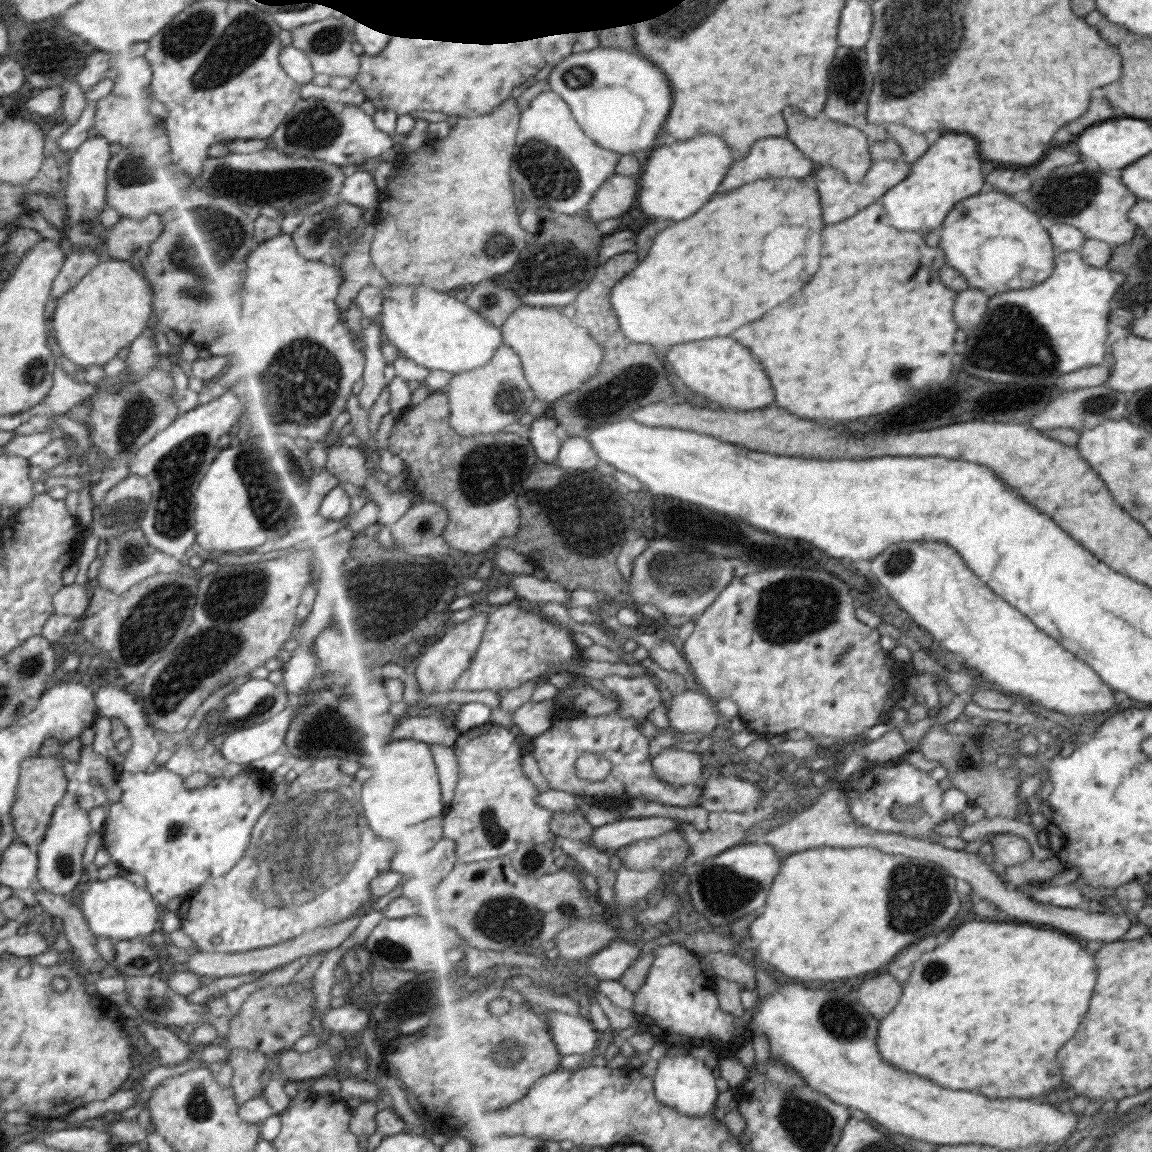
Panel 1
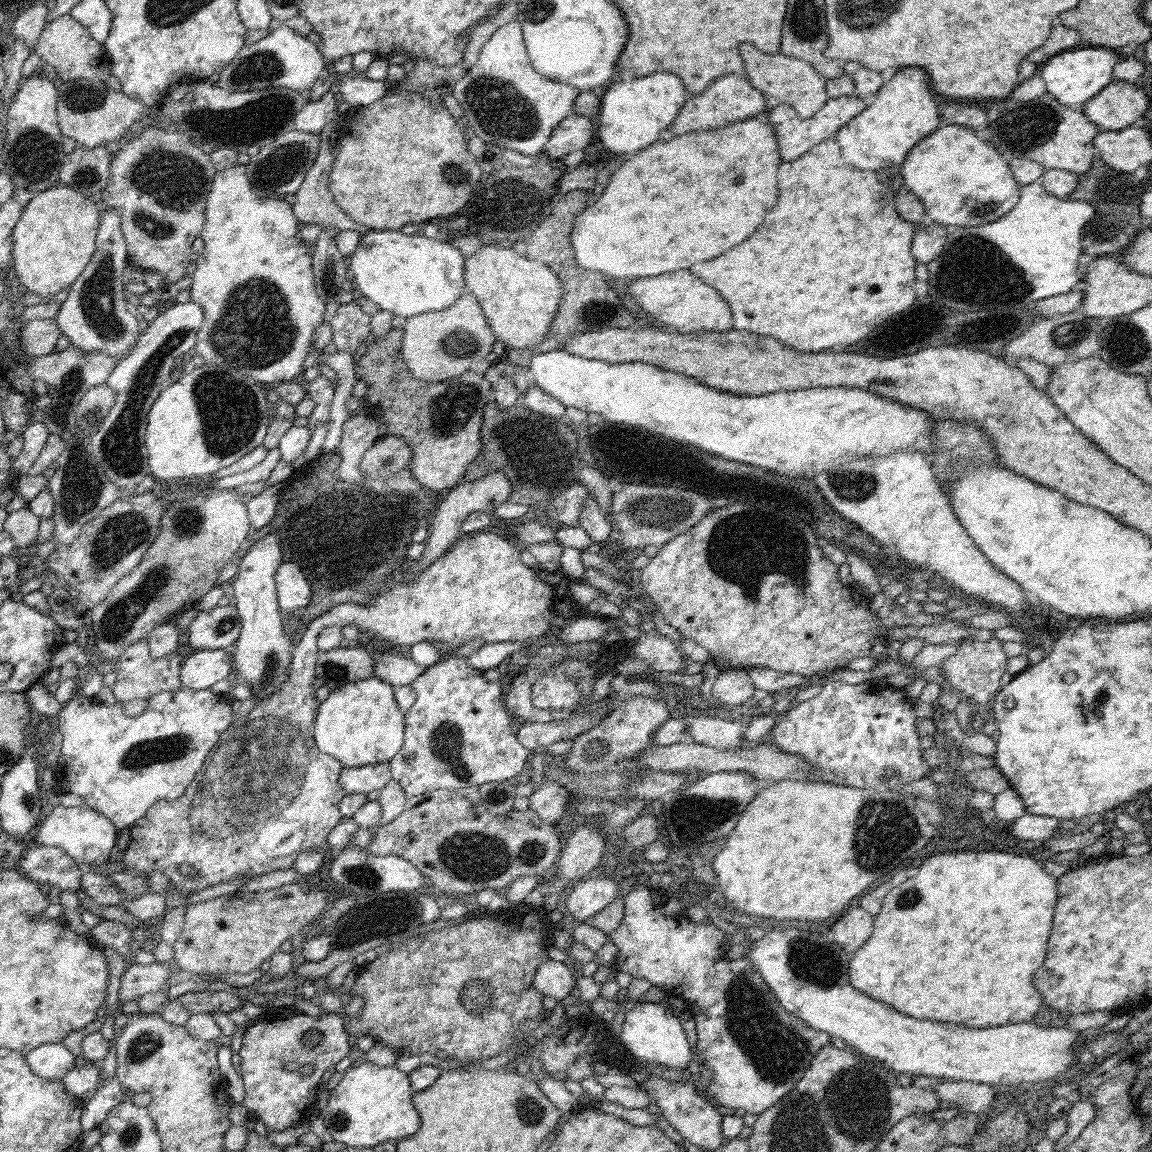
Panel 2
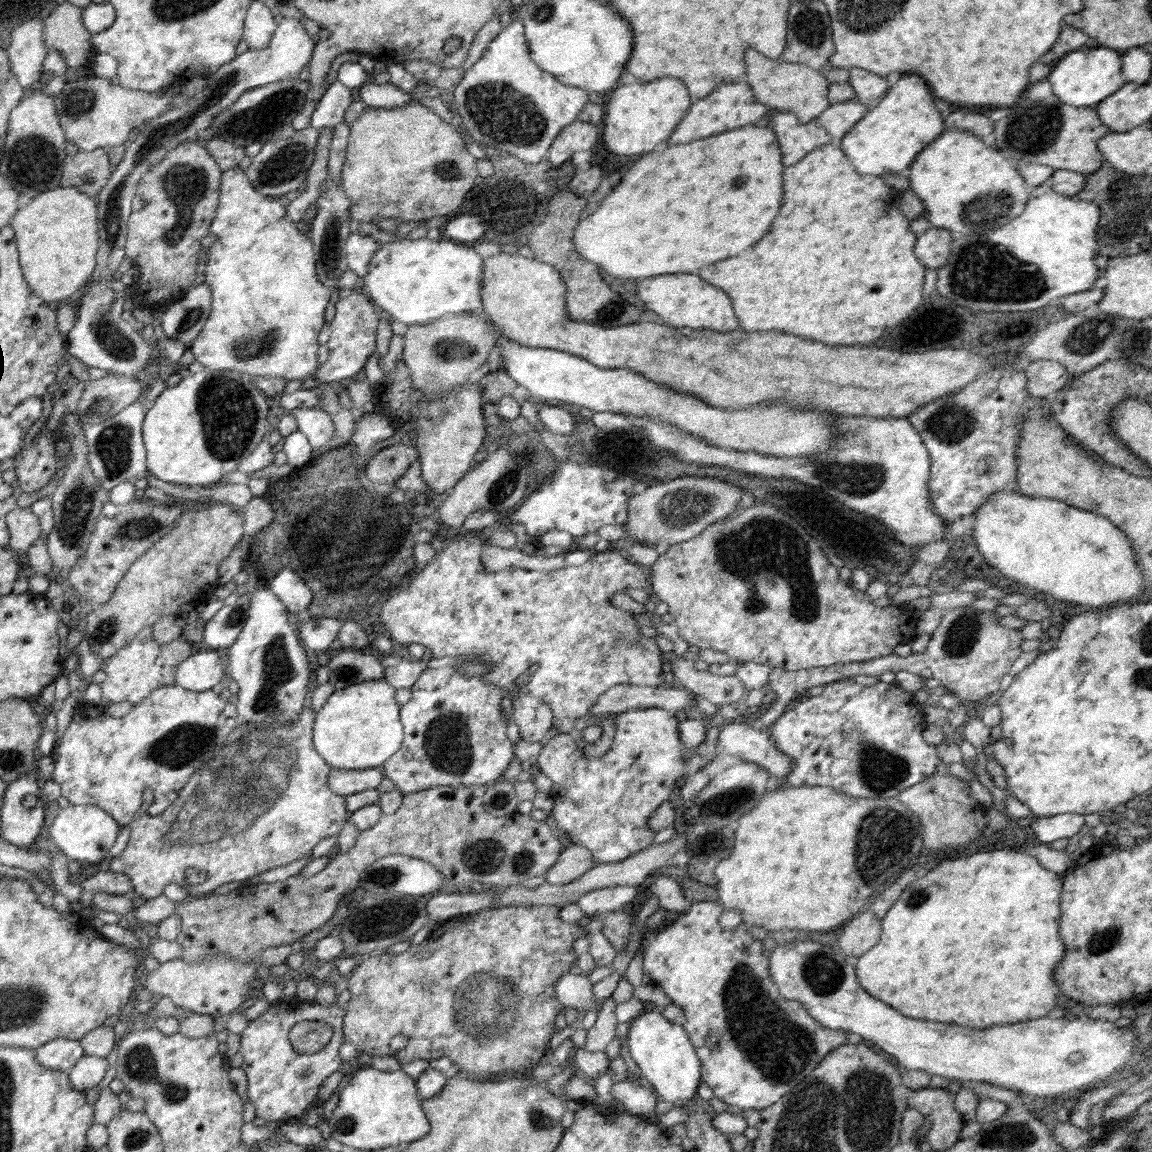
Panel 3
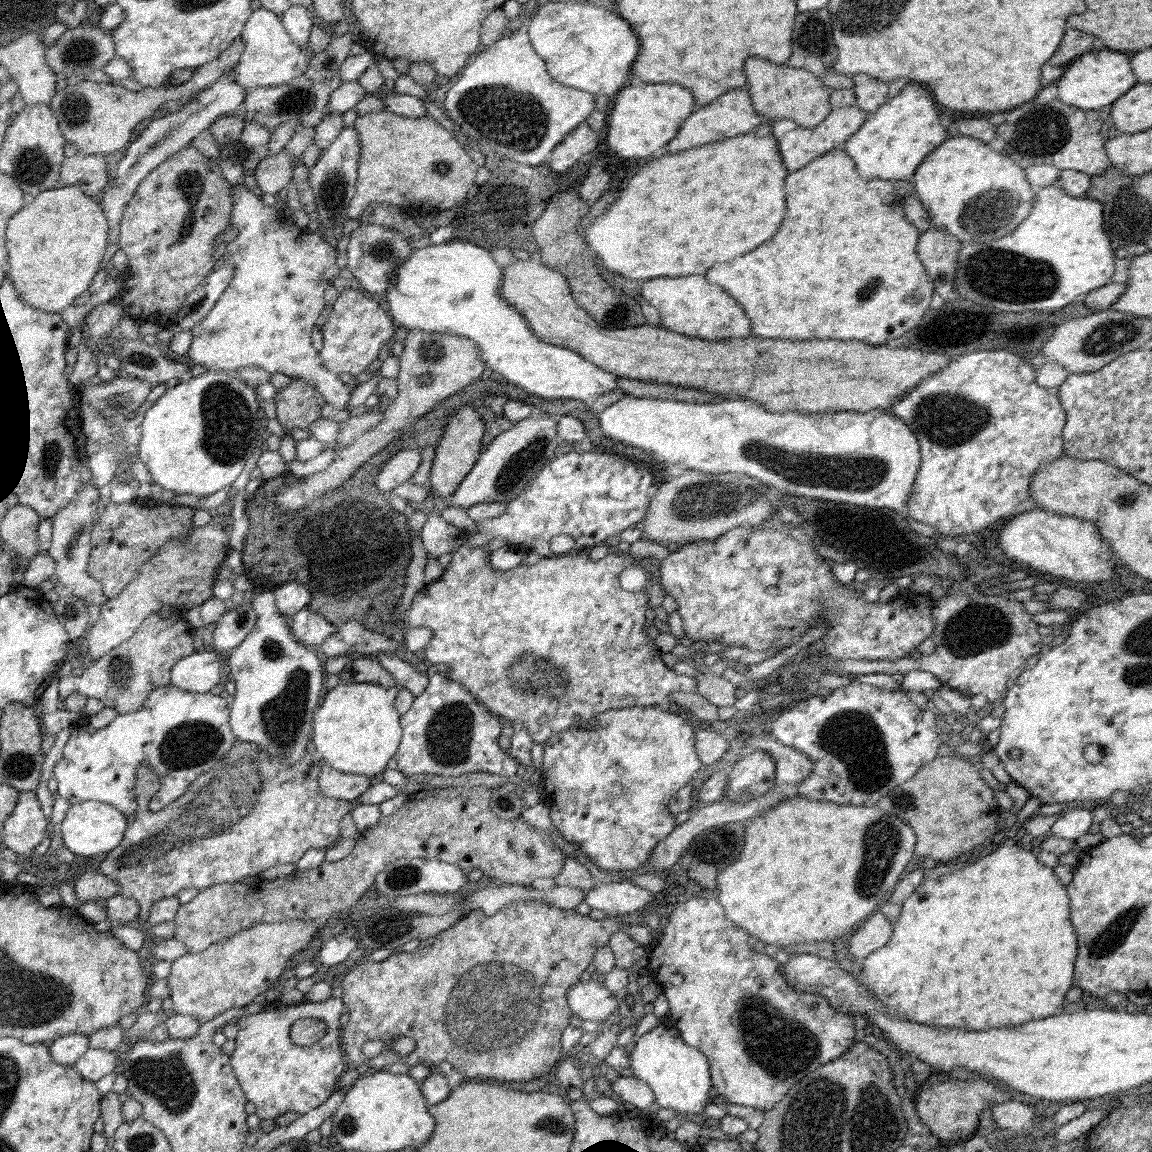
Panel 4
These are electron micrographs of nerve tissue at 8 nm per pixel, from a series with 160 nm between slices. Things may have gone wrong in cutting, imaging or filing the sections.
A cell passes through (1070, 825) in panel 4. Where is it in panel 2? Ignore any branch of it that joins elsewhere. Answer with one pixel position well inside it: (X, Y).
(1037, 829)

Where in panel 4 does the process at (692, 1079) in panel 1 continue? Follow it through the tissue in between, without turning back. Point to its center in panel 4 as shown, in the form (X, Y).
(679, 1075)

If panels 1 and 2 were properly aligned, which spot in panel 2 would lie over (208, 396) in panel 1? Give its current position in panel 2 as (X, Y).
(158, 320)

